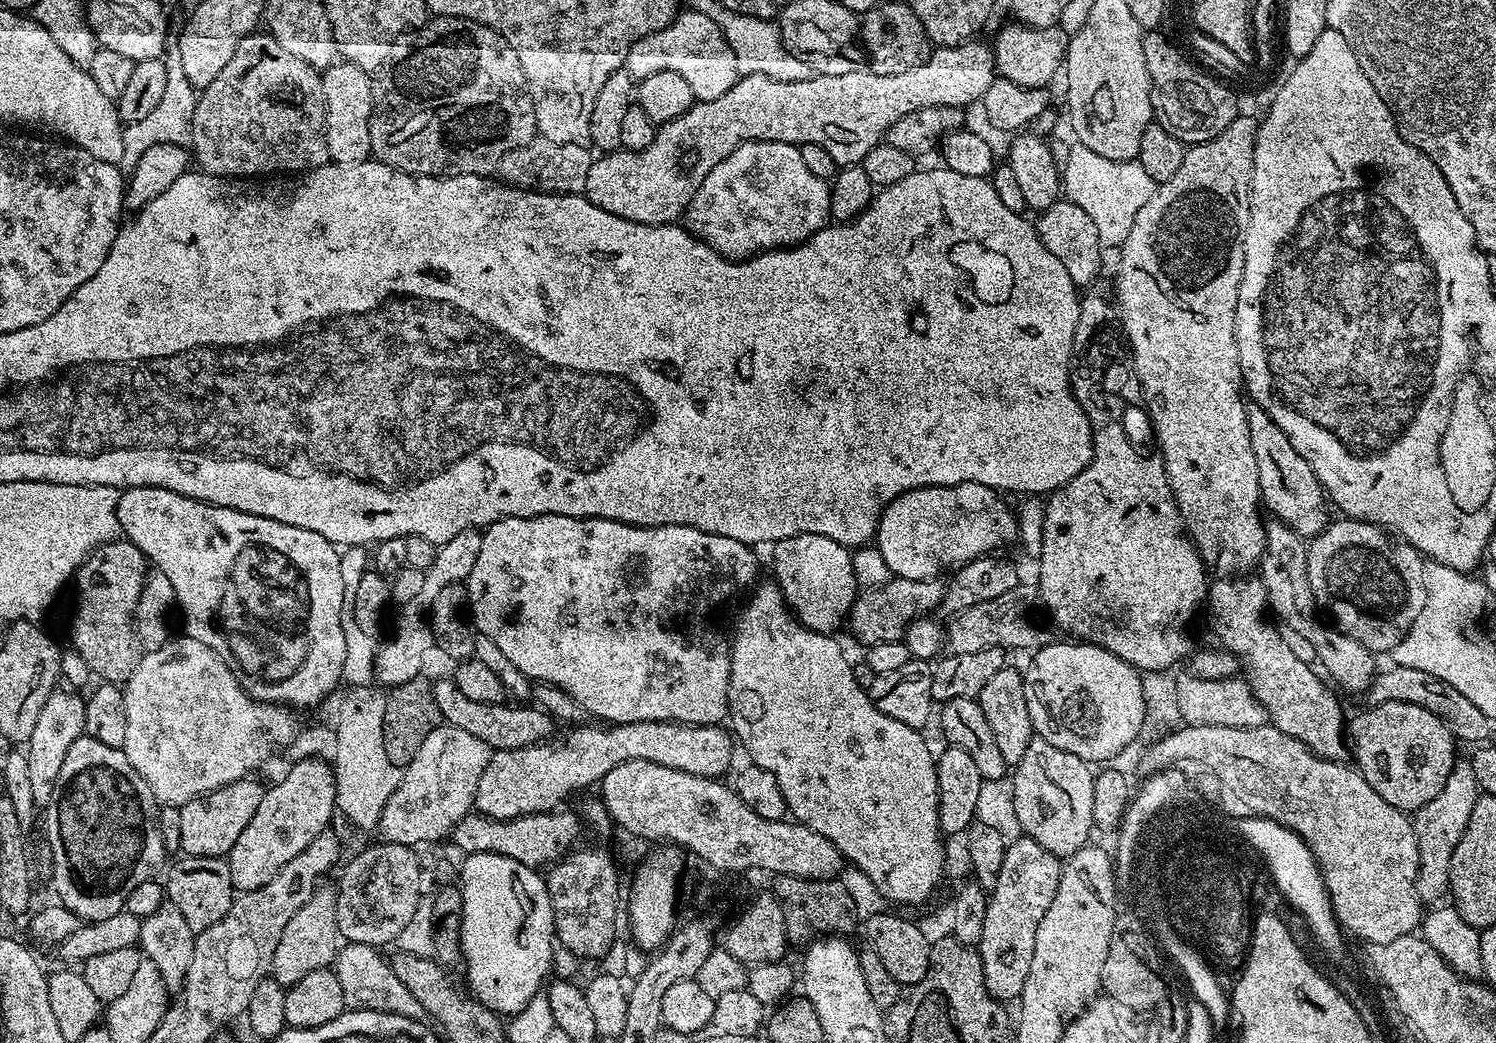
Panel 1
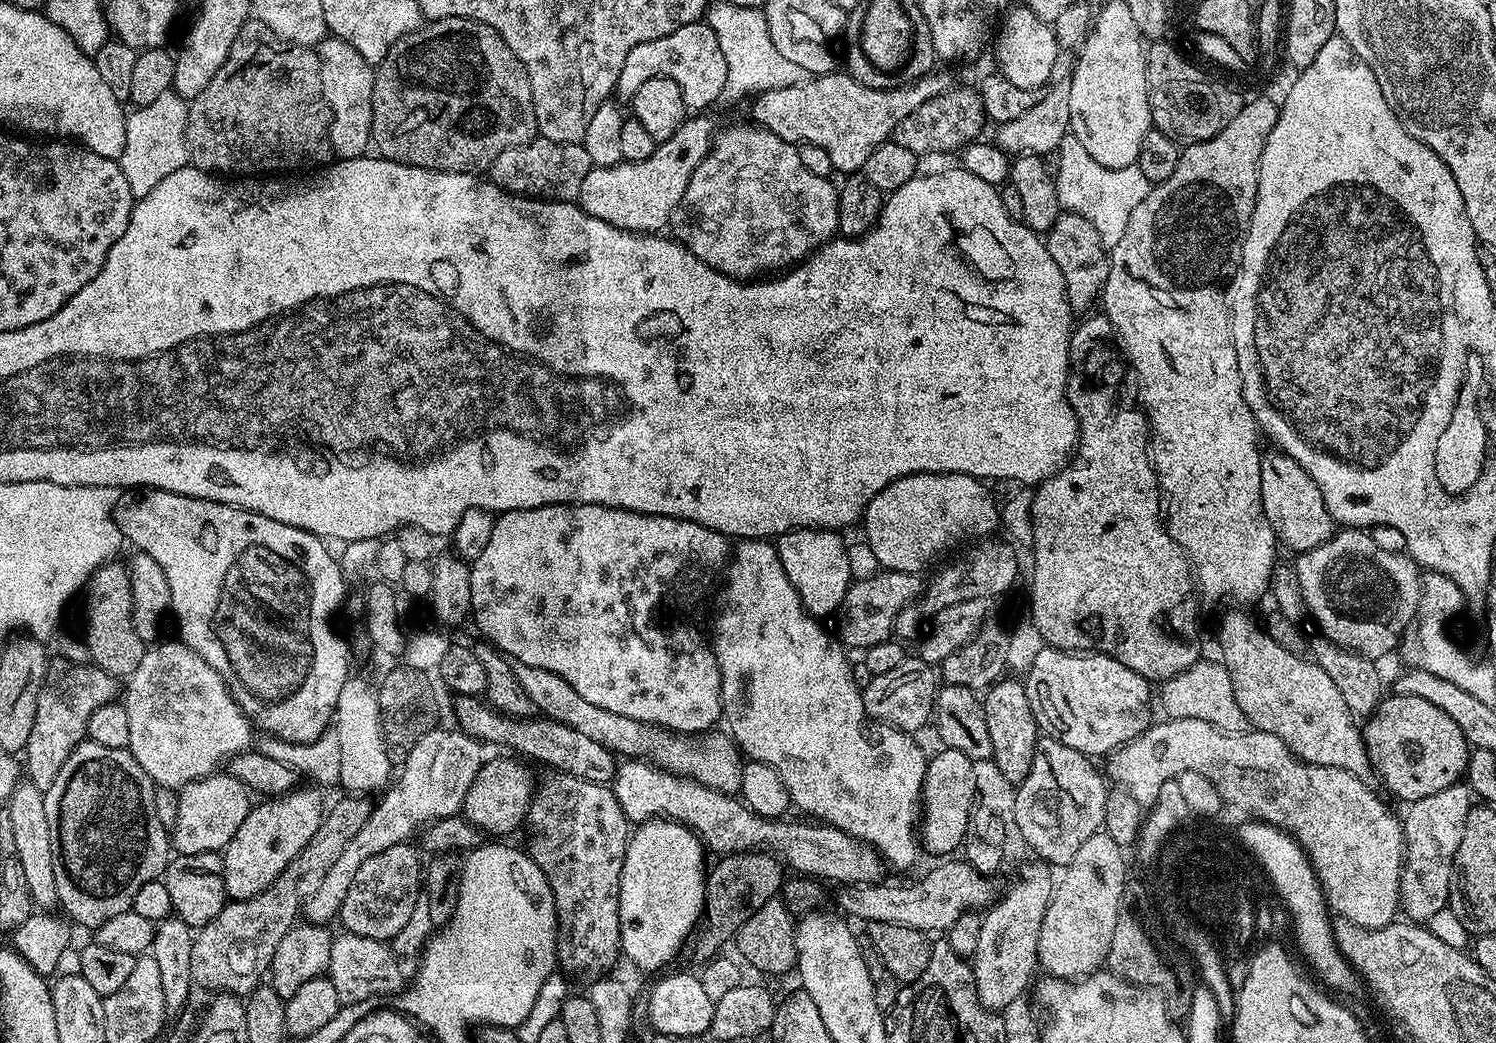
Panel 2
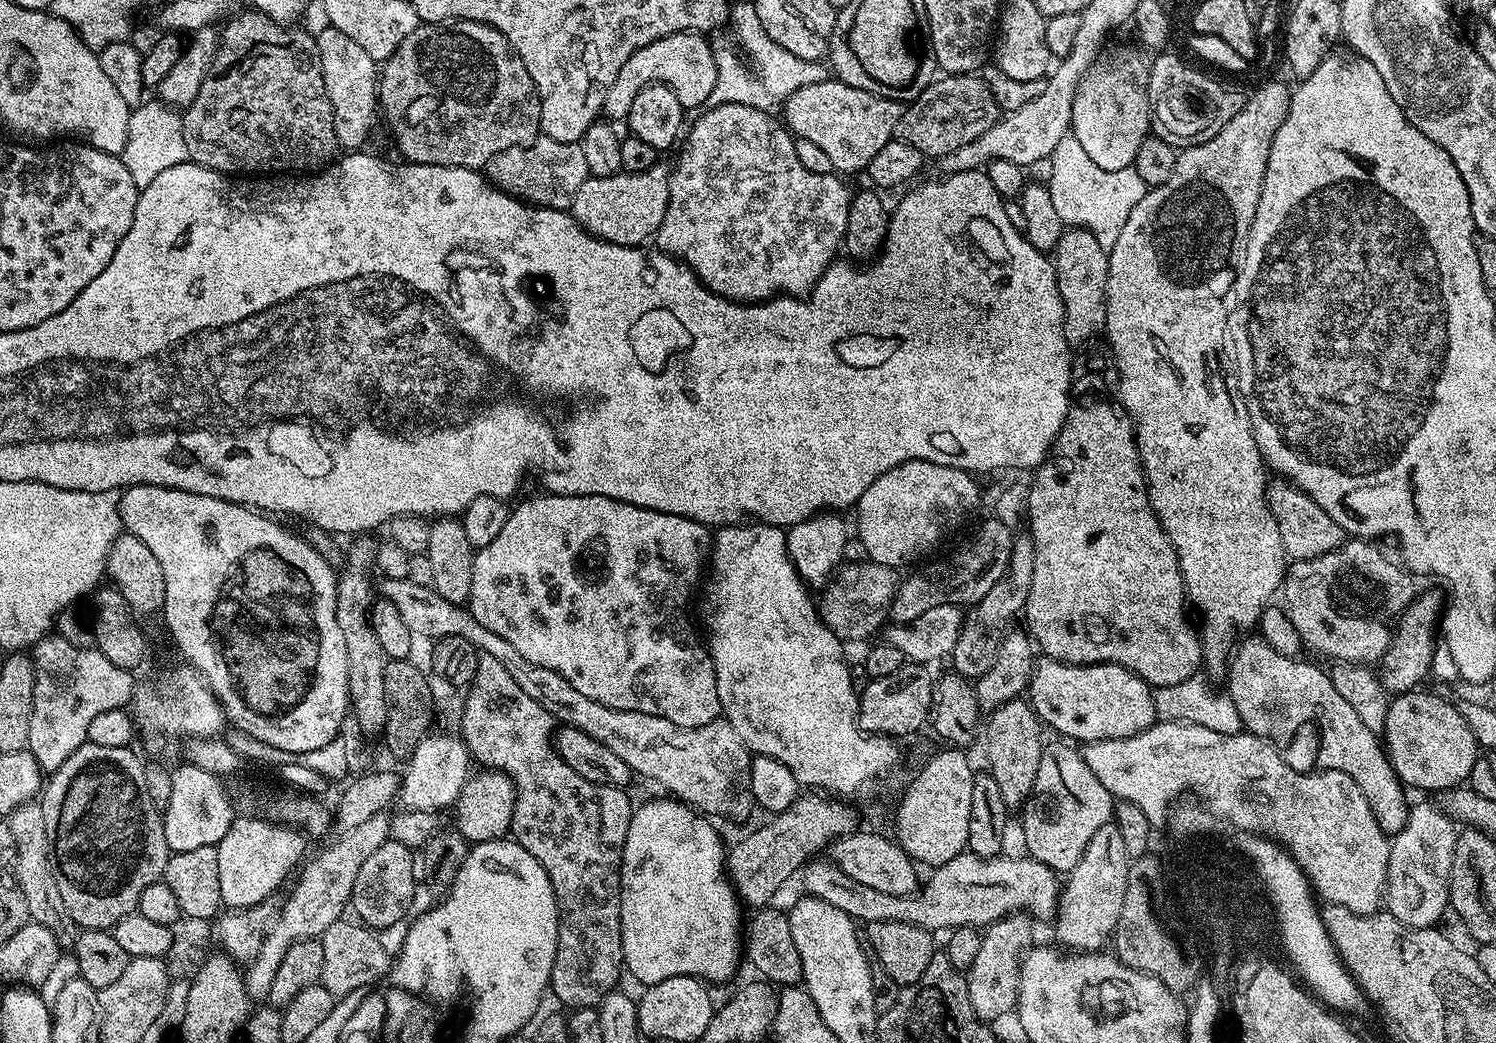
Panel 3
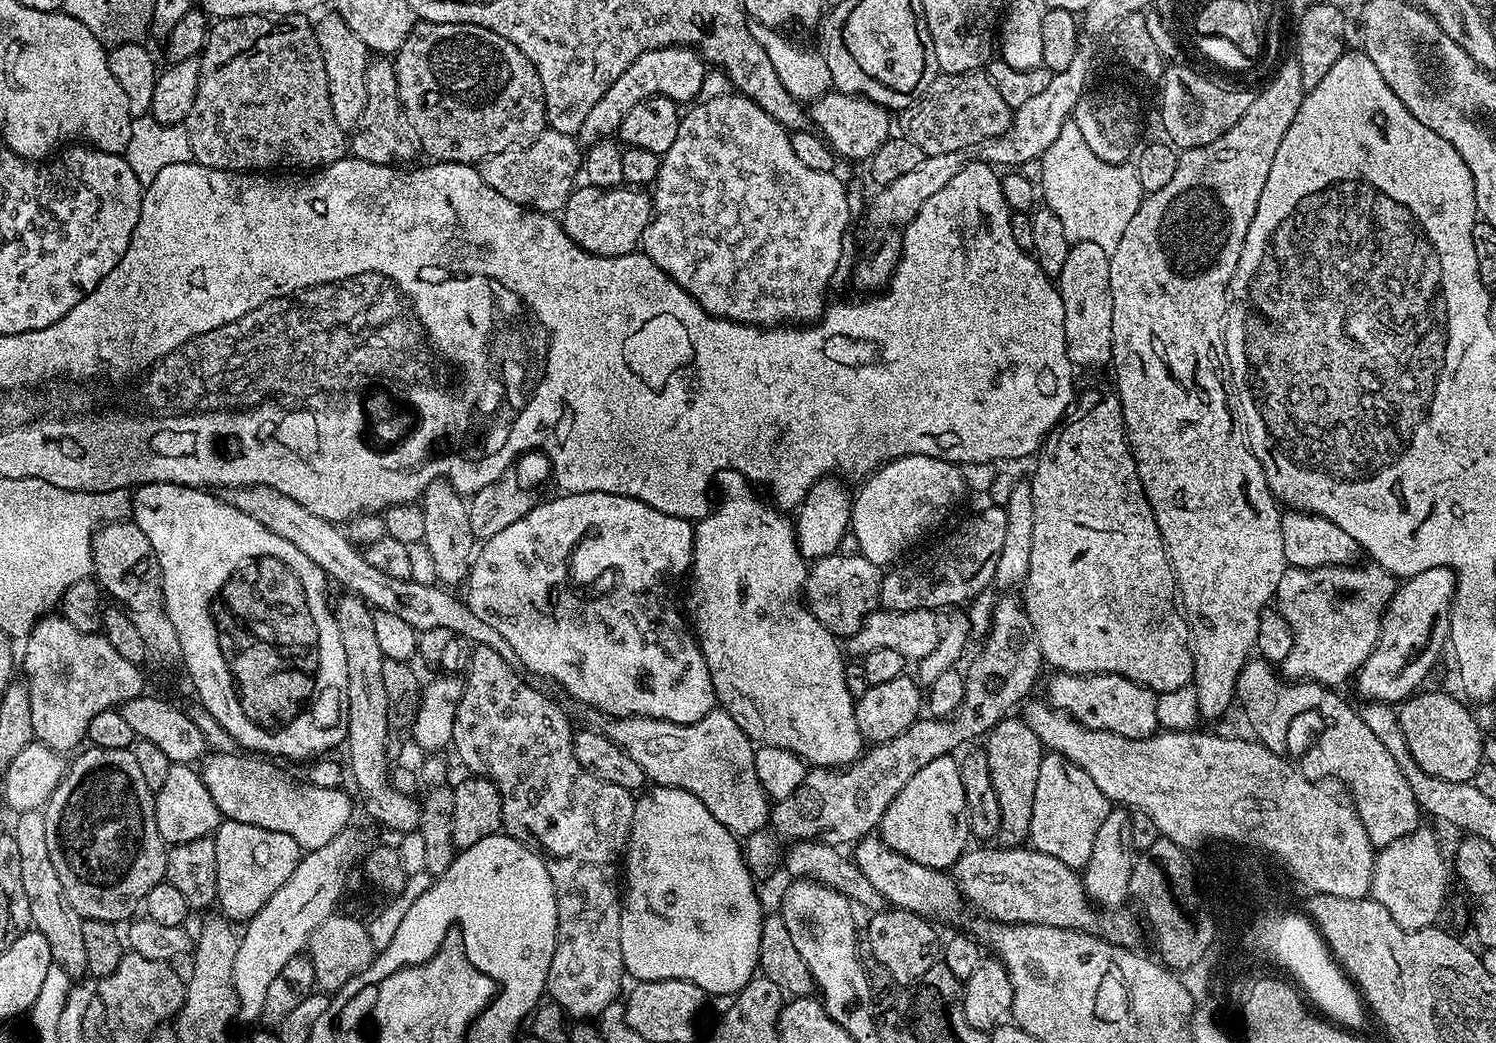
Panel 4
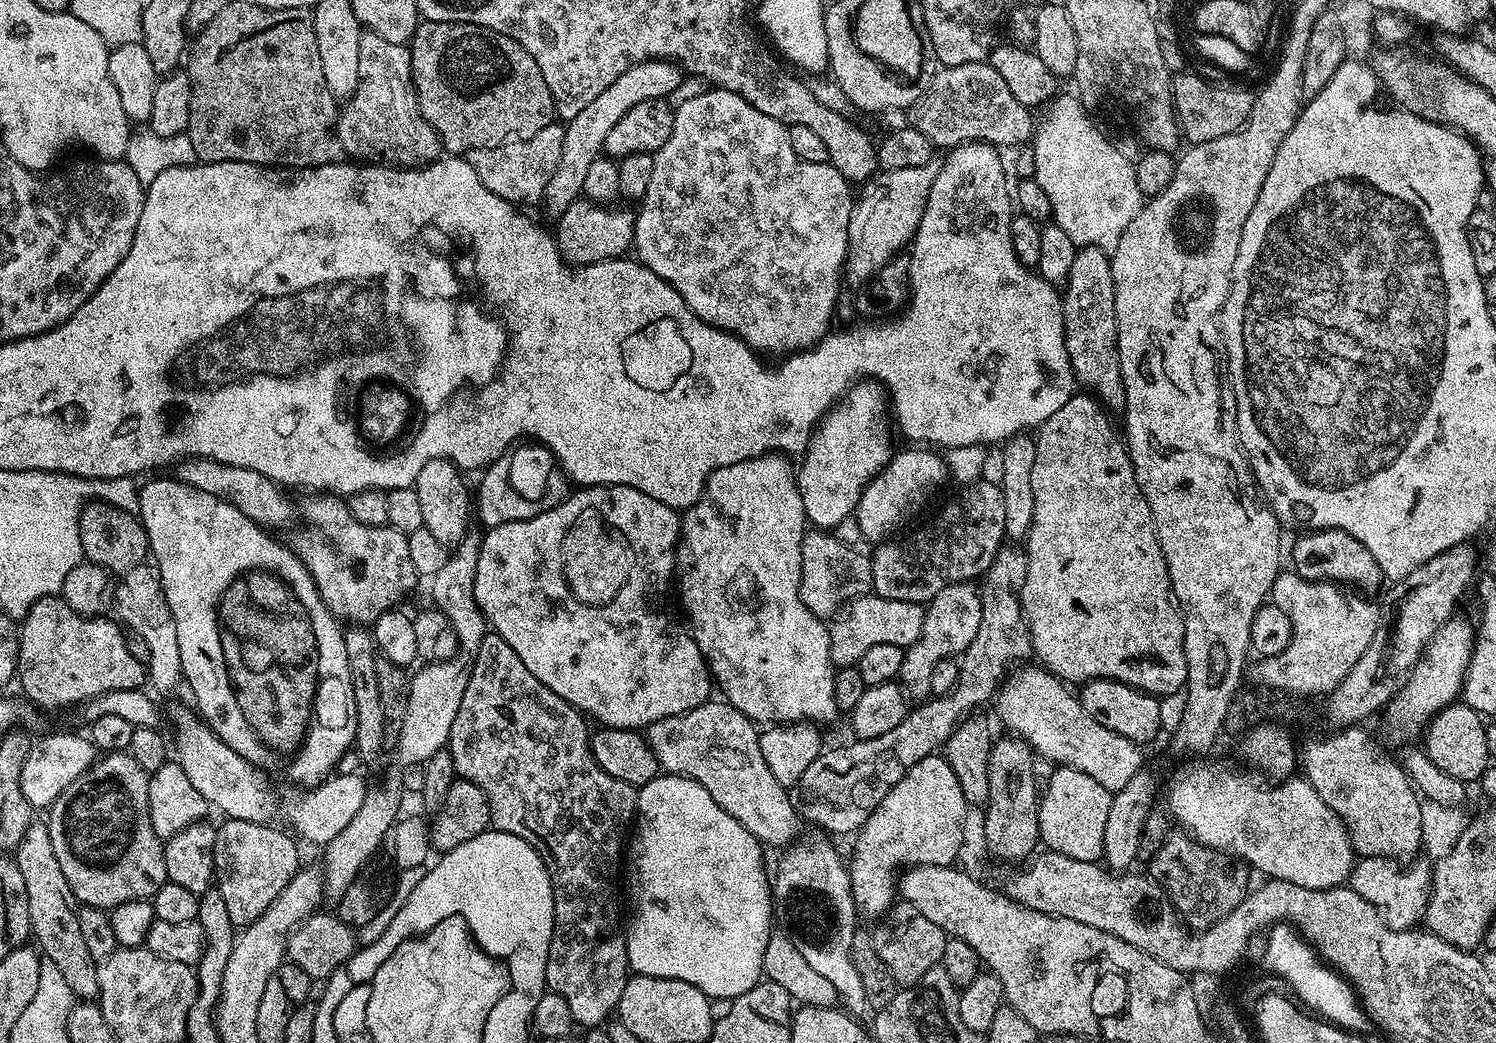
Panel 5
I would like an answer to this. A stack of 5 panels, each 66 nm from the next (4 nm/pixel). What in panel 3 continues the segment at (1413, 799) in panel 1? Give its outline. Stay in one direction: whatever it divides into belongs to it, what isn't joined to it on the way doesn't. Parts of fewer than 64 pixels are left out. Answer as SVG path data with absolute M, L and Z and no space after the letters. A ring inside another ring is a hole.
M1424 690L1402 692L1391 699L1382 733L1382 743L1388 754L1388 761L1394 766L1402 784L1420 790L1432 790L1434 794L1438 794L1467 783L1474 762L1480 759L1480 747L1465 716L1461 714L1455 703L1452 704L1440 696L1435 696L1432 692L1420 691Z

